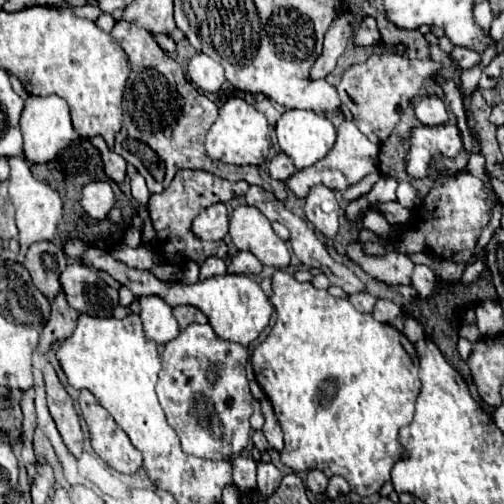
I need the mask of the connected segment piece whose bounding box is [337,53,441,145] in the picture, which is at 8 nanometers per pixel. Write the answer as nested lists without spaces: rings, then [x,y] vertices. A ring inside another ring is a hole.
[[[373,53],[367,61],[363,61],[363,63],[357,63],[357,65],[351,65],[349,69],[345,69],[345,73],[343,73],[343,77],[341,77],[341,83],[337,85],[337,91],[339,91],[339,95],[341,95],[341,99],[343,99],[343,111],[347,113],[347,117],[349,117],[349,113],[351,113],[351,119],[353,119],[353,123],[359,127],[359,131],[363,131],[363,135],[367,135],[367,139],[371,139],[371,143],[375,143],[375,145],[381,145],[381,143],[385,143],[387,141],[387,137],[391,135],[391,131],[393,131],[393,127],[399,123],[399,119],[401,119],[401,115],[405,113],[405,109],[409,107],[409,103],[417,97],[417,93],[419,93],[419,89],[421,89],[421,85],[423,85],[423,81],[427,79],[427,77],[431,77],[431,75],[435,75],[437,71],[439,71],[439,63],[435,63],[435,61],[431,61],[431,59],[409,59],[407,55],[403,55],[403,53]]]

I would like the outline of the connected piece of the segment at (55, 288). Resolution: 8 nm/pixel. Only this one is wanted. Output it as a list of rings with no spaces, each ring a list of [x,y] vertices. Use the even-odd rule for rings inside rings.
[[[51,241],[33,243],[23,265],[29,269],[33,283],[43,291],[43,295],[47,295],[47,299],[53,299],[53,295],[61,291],[59,273],[67,267],[67,255],[59,245]]]

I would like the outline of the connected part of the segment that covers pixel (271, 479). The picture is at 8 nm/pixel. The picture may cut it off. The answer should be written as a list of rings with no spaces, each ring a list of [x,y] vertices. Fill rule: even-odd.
[[[257,461],[257,487],[263,495],[271,495],[271,491],[275,491],[275,487],[279,487],[281,483],[281,473],[273,463],[263,463]]]

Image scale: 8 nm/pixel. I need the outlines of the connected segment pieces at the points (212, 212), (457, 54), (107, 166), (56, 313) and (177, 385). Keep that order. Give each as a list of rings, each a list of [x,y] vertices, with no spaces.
[[[215,203],[207,207],[195,217],[195,223],[193,223],[195,235],[199,235],[199,239],[205,239],[205,241],[223,239],[227,235],[227,227],[229,227],[229,217],[227,217],[225,203]]]
[[[453,47],[451,51],[451,57],[461,65],[461,67],[475,67],[479,61],[481,61],[481,55],[471,51],[471,49],[465,49],[465,47]]]
[[[93,137],[89,139],[93,146],[99,149],[101,153],[101,159],[103,159],[103,169],[105,173],[115,181],[115,183],[121,183],[125,179],[125,159],[121,155],[117,155],[107,143],[103,137]]]
[[[59,293],[51,303],[51,319],[47,321],[47,327],[43,329],[39,341],[39,355],[45,355],[53,343],[61,343],[63,339],[67,339],[75,331],[77,319],[79,313],[73,307],[69,307],[65,295]]]
[[[191,323],[173,341],[165,345],[157,395],[167,415],[167,421],[171,423],[171,427],[175,427],[181,439],[183,451],[203,459],[219,461],[219,459],[231,459],[233,455],[245,449],[251,433],[249,417],[253,413],[251,405],[253,397],[249,391],[249,381],[245,377],[245,365],[247,365],[247,349],[239,343],[217,337],[209,323]]]

